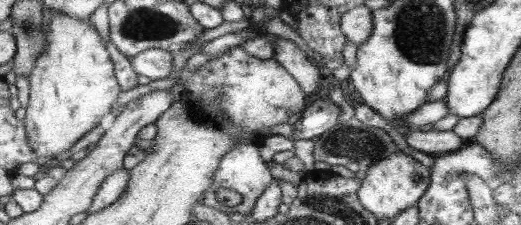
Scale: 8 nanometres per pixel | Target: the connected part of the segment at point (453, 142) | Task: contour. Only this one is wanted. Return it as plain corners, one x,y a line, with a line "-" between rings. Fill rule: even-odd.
409,129
403,130
403,134
409,147
434,156
454,152
463,148
469,142
453,130
421,131
419,129

